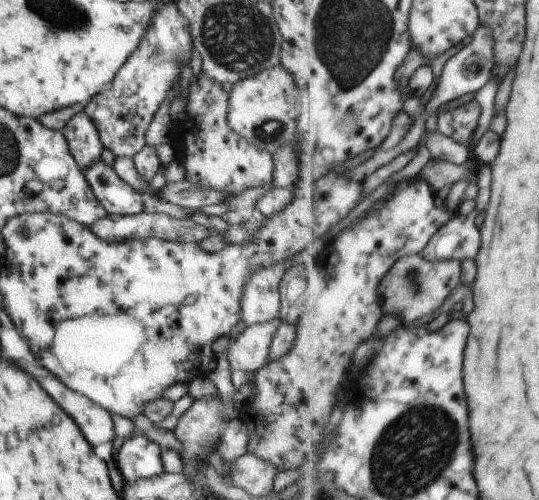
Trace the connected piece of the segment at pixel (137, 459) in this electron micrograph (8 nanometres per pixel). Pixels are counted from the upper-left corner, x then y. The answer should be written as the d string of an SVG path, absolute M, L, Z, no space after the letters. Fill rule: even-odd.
M145 435L125 440L114 456L114 461L120 466L124 483L134 483L139 479L153 478L165 473L161 452L159 445Z

